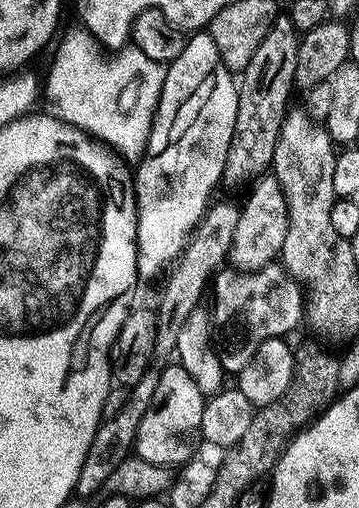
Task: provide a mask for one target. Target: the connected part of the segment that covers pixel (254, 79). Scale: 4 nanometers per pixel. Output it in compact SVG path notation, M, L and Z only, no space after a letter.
M276 18L274 25L265 33L261 45L257 45L257 53L253 53L249 65L241 72L241 78L237 83L237 121L221 180L224 188L246 188L272 166L279 130L289 110L287 102L290 101L291 91L293 92L295 87L299 40L300 36L290 18Z

